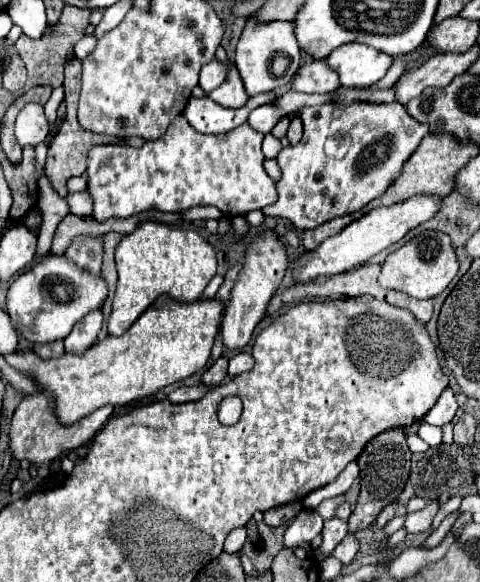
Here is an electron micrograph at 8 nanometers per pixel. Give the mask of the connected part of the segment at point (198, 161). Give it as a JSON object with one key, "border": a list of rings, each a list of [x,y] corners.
{"border":[[[180,114],[178,124],[170,124],[166,134],[158,140],[150,140],[140,148],[118,146],[118,144],[100,144],[92,146],[88,152],[88,194],[94,202],[92,218],[96,222],[106,222],[110,218],[130,218],[140,212],[160,210],[160,212],[186,212],[194,206],[216,206],[226,218],[242,216],[252,210],[260,210],[276,200],[276,184],[264,172],[262,162],[262,140],[264,134],[252,130],[248,124],[234,128],[232,132],[208,136],[196,132],[188,120]]]}

